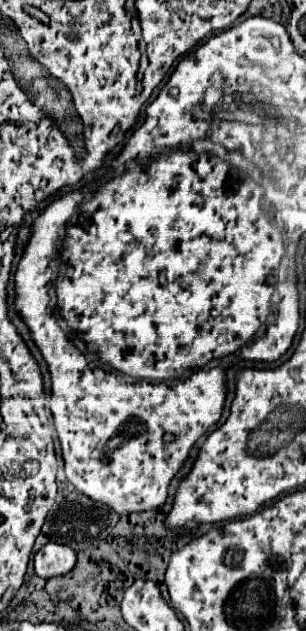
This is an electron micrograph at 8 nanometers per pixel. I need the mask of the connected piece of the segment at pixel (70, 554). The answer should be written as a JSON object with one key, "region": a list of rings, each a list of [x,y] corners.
{"region":[[[48,542],[34,556],[34,568],[40,578],[54,578],[68,574],[76,564],[76,552],[70,546]]]}

